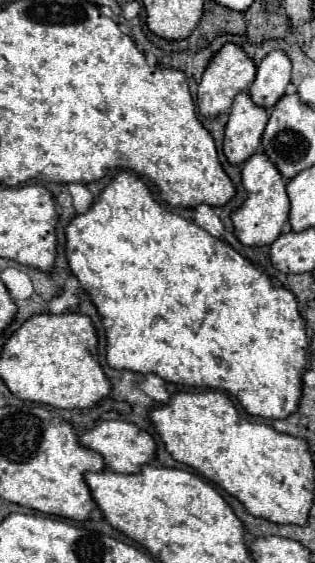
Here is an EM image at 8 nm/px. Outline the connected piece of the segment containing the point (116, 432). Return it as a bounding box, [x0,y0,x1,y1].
[79,421,157,475]

